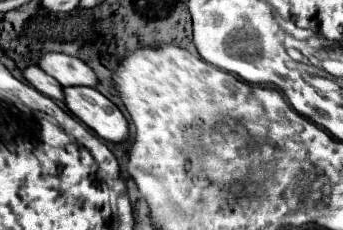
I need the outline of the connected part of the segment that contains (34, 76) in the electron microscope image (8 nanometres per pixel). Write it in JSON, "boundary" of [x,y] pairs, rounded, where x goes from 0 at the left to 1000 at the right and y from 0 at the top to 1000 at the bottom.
{"boundary":[[[79,291],[67,309],[73,343],[120,404],[143,413],[149,430],[160,439],[184,439],[190,430],[190,404],[184,404],[184,370],[172,370],[155,335],[143,335],[120,291]]]}

